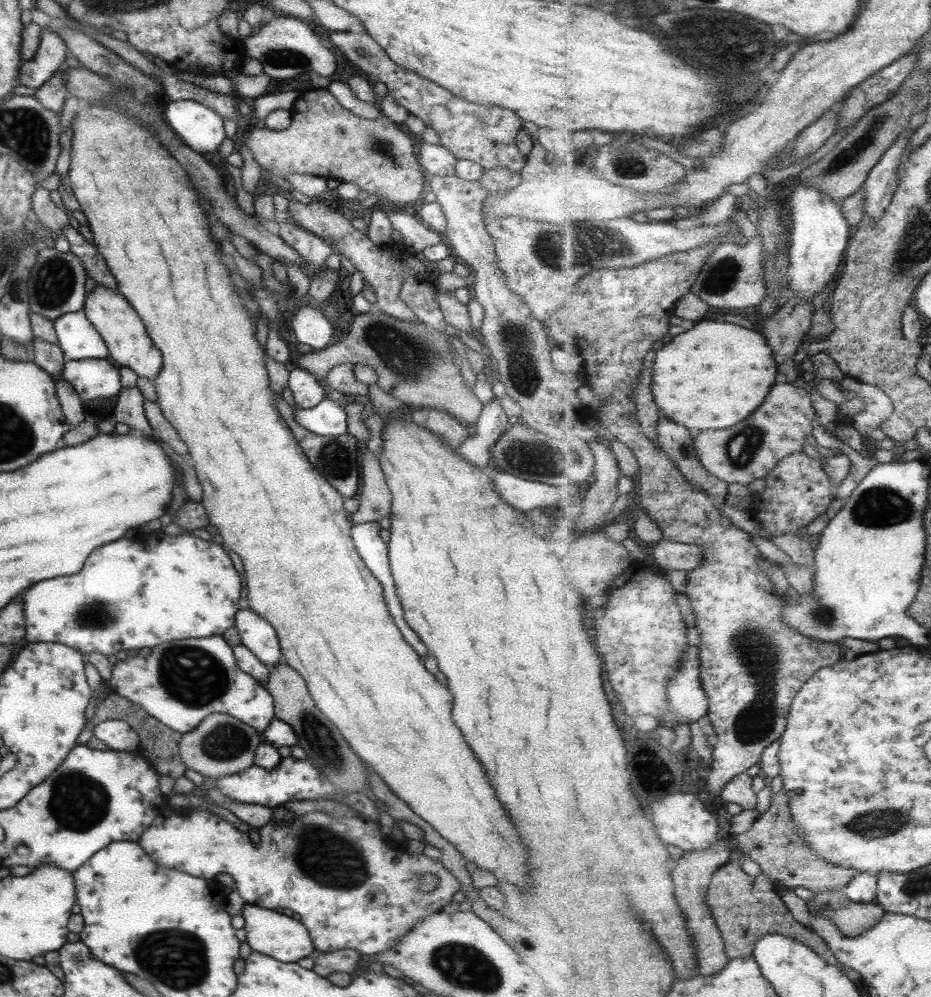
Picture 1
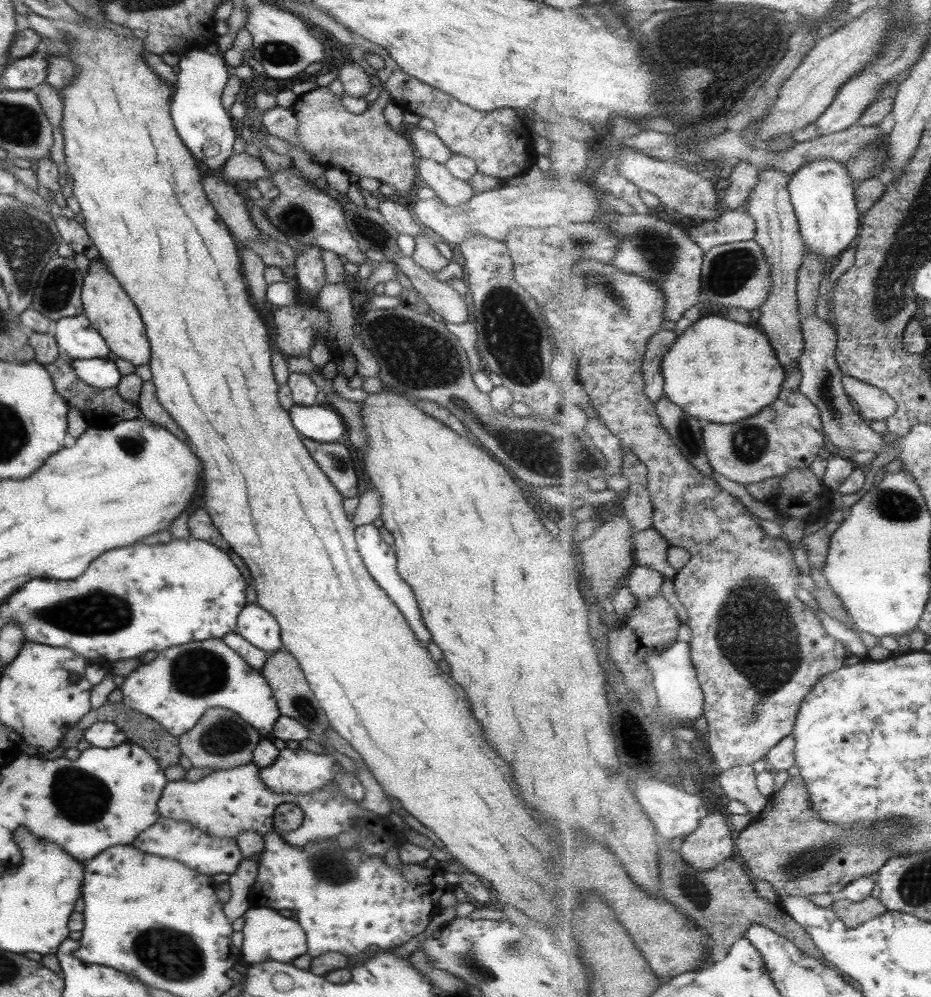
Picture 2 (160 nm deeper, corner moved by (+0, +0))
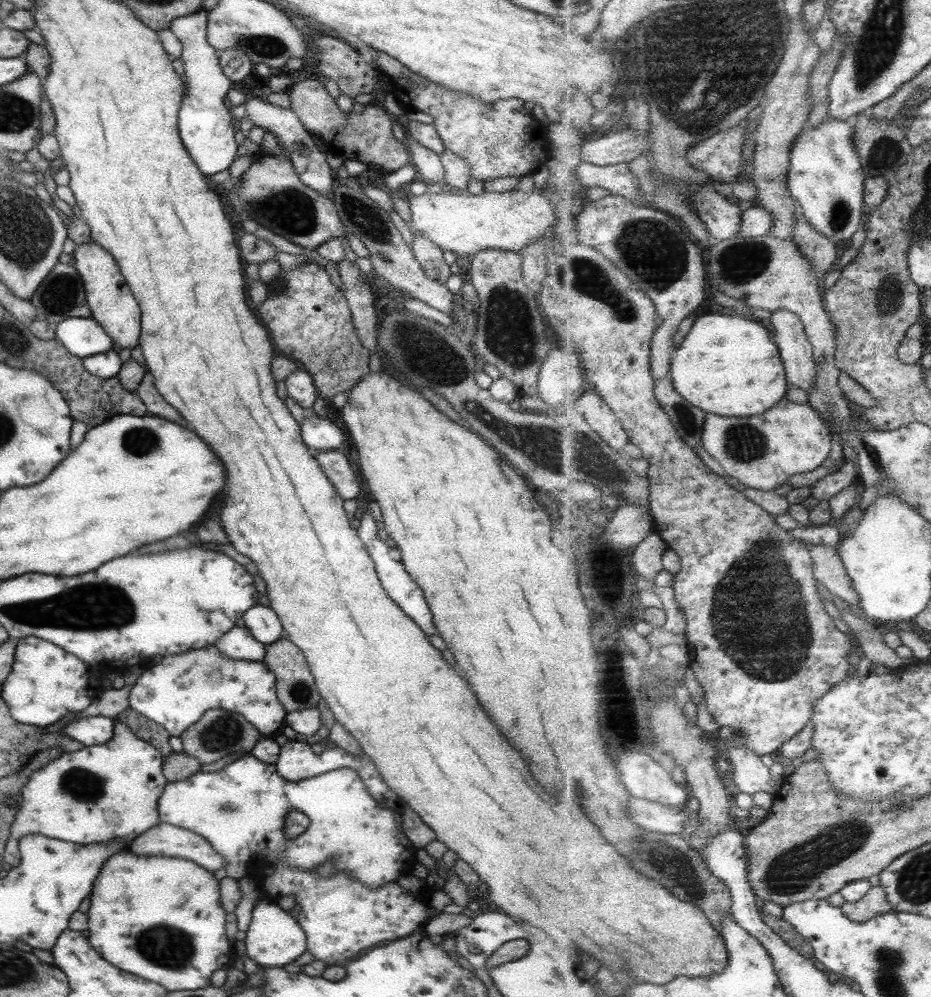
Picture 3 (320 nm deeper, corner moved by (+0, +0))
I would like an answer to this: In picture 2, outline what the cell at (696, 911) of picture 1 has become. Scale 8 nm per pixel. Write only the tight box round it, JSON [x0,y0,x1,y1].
[679,809,736,871]

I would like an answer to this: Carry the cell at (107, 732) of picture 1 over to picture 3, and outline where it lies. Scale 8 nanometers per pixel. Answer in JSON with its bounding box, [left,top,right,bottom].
[60,716,114,746]

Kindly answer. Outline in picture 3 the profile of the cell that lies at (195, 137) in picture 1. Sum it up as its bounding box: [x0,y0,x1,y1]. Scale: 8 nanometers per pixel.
[169,8,238,176]

